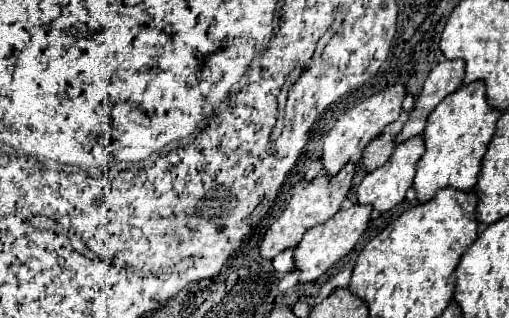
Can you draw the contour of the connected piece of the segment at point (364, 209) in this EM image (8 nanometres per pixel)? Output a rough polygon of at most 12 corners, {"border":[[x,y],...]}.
{"border":[[372,206],[340,208],[294,248],[300,282],[320,278],[368,228]]}

